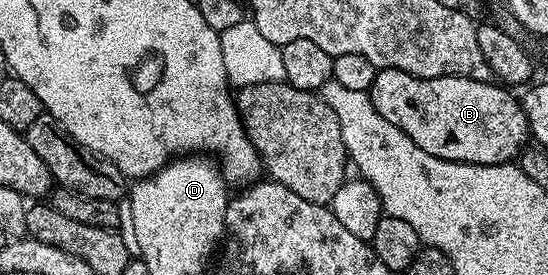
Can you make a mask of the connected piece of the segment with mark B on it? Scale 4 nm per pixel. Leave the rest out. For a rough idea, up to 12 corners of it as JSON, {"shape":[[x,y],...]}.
{"shape":[[384,67],[376,113],[453,163],[517,160],[521,102],[494,81]]}

